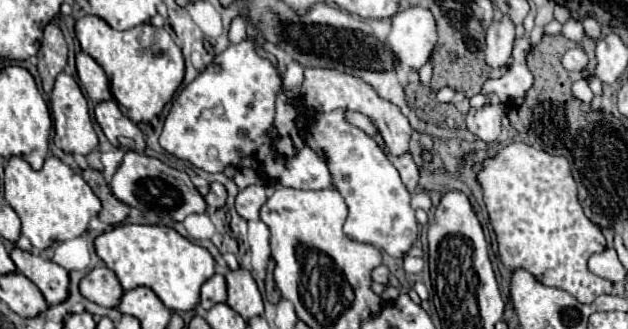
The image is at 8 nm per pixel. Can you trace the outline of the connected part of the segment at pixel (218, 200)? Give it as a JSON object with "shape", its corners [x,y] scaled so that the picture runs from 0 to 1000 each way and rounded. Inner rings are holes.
{"shape":[[[347,553],[334,559],[334,584],[328,596],[328,620],[334,632],[354,632],[360,620],[360,571],[354,559],[347,559]]]}

